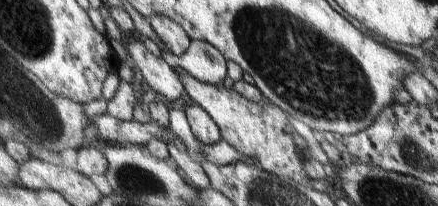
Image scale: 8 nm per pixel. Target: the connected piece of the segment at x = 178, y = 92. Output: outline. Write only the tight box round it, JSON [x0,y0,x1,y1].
[128,41,186,105]

